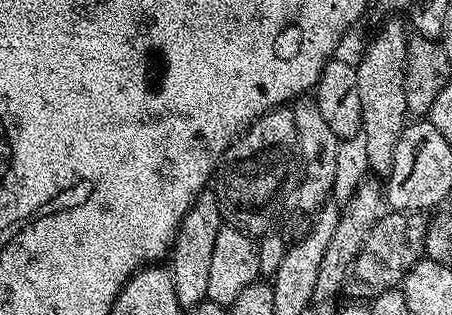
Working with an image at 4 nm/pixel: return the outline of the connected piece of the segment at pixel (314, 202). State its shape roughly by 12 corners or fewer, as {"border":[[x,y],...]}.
{"border":[[316,99],[292,101],[303,163],[285,199],[287,231],[304,234],[333,191],[341,141]]}

